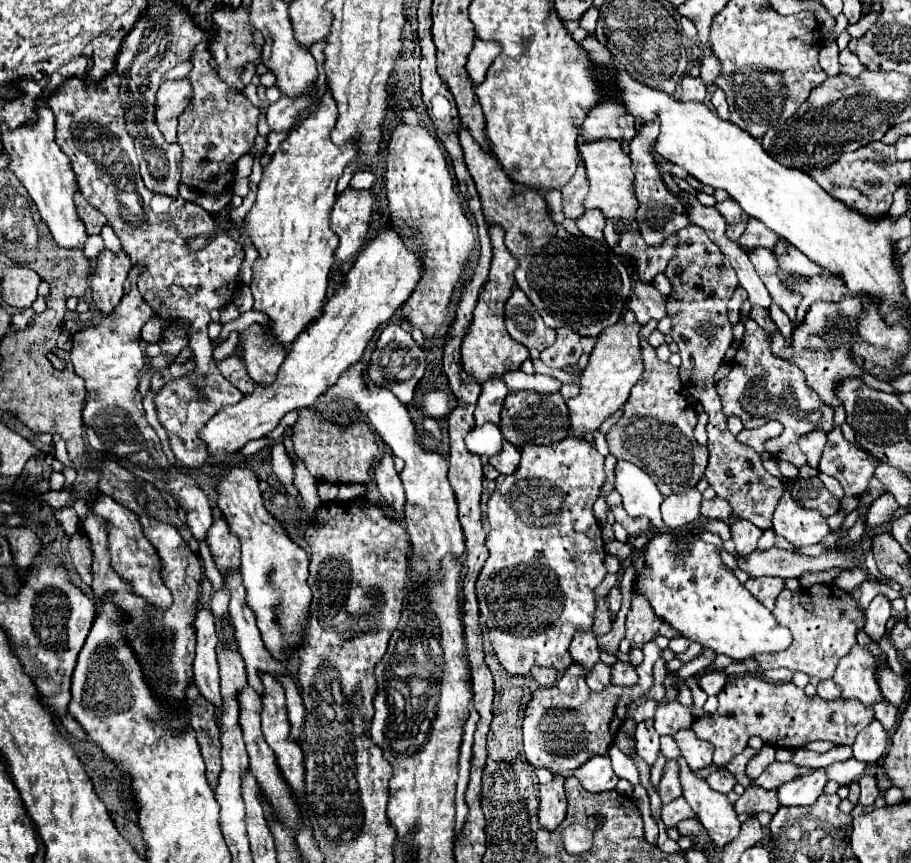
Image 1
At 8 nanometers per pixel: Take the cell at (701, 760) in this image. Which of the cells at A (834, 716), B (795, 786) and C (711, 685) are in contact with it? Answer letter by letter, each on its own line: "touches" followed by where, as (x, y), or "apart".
A: touches (706, 740)
B: apart
C: apart

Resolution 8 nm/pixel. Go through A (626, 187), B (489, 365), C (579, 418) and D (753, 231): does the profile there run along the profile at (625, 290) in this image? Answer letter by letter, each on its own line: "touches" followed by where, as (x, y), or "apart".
A: touches (621, 257)
B: touches (508, 250)
C: touches (608, 327)
D: apart

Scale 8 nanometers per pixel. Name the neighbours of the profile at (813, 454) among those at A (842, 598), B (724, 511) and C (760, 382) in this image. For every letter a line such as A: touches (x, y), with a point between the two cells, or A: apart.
A: apart
B: apart
C: touches (804, 435)

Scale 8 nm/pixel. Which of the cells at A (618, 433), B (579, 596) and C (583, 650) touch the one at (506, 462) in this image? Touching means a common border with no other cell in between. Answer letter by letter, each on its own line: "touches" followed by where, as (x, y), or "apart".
A: apart
B: touches (517, 466)
C: apart

